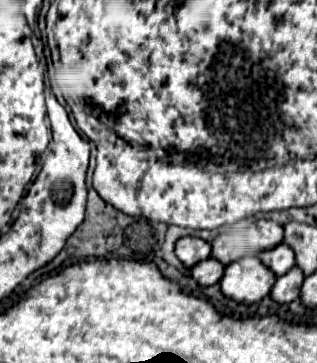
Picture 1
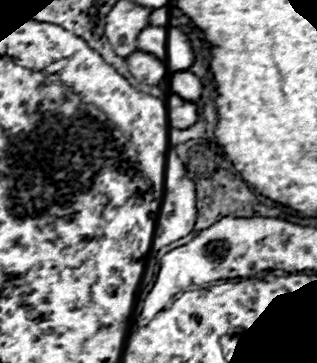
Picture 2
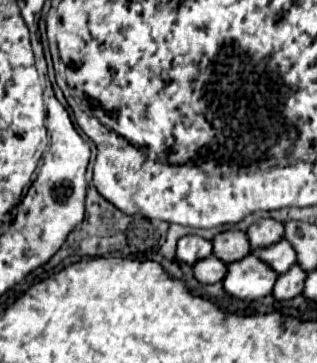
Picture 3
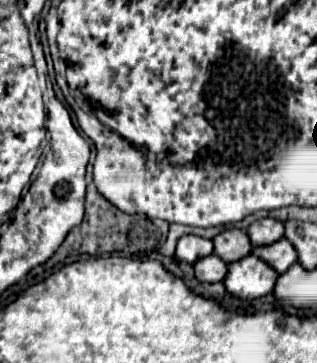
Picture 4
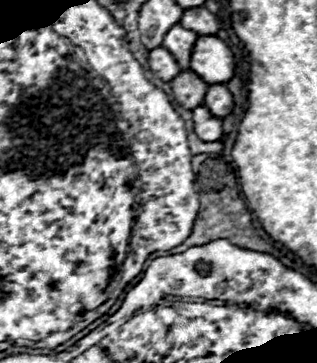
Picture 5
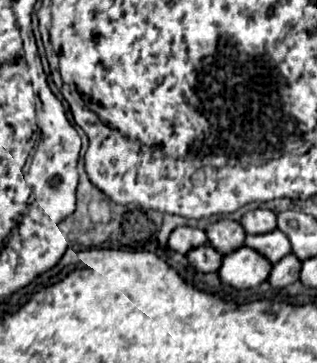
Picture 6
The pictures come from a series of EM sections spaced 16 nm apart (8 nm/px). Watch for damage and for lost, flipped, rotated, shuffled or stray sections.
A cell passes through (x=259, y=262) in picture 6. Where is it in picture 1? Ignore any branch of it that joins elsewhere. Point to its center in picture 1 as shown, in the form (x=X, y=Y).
(x=248, y=280)

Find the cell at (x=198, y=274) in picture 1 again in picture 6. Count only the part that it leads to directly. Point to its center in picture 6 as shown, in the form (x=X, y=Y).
(x=205, y=259)

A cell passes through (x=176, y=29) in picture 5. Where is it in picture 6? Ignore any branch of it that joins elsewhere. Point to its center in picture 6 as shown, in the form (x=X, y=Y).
(x=275, y=245)

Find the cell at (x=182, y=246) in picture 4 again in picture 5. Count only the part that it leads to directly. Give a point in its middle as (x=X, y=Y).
(x=208, y=127)

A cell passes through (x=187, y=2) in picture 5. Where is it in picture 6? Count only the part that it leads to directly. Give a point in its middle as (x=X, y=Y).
(x=315, y=273)

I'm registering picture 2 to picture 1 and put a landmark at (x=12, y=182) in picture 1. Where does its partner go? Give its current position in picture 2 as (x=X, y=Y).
(x=238, y=295)

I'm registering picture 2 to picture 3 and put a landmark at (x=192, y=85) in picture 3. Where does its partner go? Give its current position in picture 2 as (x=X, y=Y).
(x=72, y=216)

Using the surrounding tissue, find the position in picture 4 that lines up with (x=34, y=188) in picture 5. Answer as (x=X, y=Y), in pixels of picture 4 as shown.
(x=200, y=64)

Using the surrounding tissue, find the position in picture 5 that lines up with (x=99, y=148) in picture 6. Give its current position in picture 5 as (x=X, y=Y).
(x=154, y=239)

